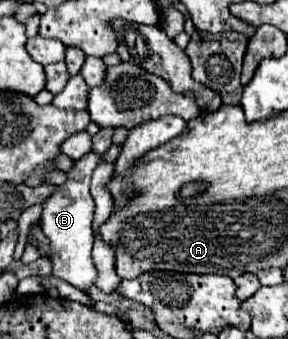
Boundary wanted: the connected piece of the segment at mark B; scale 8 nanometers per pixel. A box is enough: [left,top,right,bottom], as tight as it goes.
[40,146,120,294]

